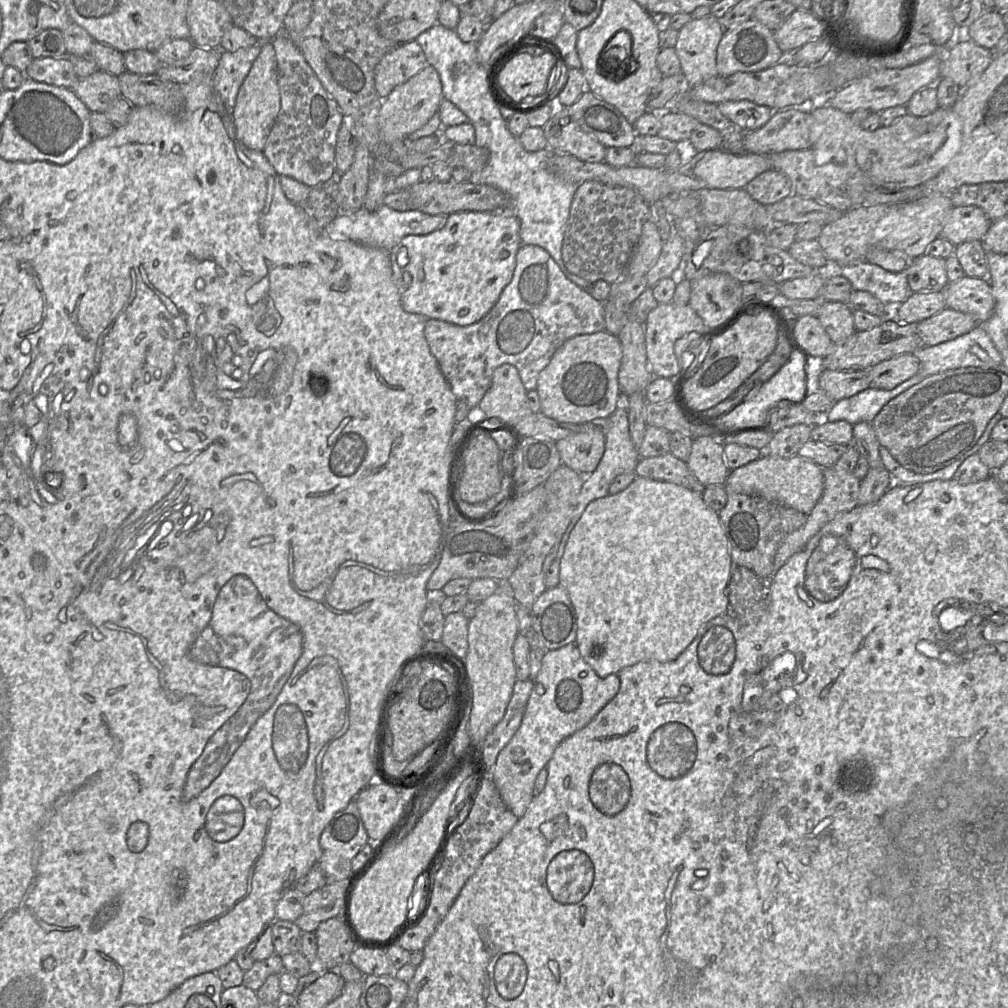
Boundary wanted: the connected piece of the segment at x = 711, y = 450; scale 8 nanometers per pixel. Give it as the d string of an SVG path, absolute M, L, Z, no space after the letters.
M710 436L693 439L686 464L704 486L725 485L730 473L724 456L723 443Z

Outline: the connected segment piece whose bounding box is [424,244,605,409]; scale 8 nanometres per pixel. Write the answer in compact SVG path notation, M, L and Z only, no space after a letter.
M522 244L516 254L512 280L481 320L468 326L459 326L438 319L426 319L424 335L452 393L457 400L465 400L471 409L479 405L492 383L495 369L502 364L514 365L525 389L536 390L539 373L549 364L553 354L565 341L577 335L604 330L603 302L594 299L587 291L570 281L545 249Z

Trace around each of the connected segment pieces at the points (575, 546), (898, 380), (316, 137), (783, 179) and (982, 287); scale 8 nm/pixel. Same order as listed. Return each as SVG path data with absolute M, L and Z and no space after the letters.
M636 477L623 491L591 501L570 533L560 560L559 585L563 587L574 607L577 619L576 644L583 659L598 676L605 678L642 661L668 662L675 660L694 640L698 629L713 618L729 611L727 587L733 570L728 539L719 515L708 507L702 494L665 481Z
M904 353L879 362L867 369L870 388L891 390L915 375L920 367L913 353Z
M280 34L272 44L277 60L281 108L263 153L279 176L291 177L311 188L327 185L338 176L335 147L343 115L290 37Z
M775 169L764 171L747 183L750 196L763 205L774 204L793 194L790 178Z
M963 276L943 289L946 308L971 315L978 324L993 314L995 299L986 278Z

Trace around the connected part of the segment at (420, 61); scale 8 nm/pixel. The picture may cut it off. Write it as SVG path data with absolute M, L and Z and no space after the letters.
M415 40L397 44L375 67L375 89L381 100L428 65L422 47Z

